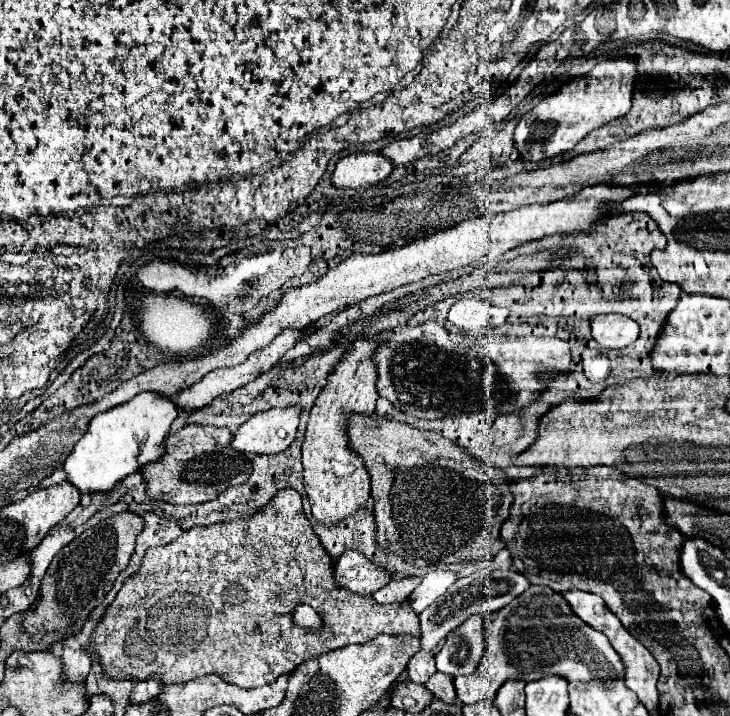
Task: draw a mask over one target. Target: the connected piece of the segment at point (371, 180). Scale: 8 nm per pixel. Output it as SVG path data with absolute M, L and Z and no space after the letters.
M381 153L347 155L335 165L331 183L337 189L373 187L383 183L391 171L393 167L389 165L389 161L385 161L385 157L381 157Z

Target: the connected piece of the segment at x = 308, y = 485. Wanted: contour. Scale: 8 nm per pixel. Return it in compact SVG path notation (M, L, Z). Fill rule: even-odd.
M357 339L353 343L353 353L337 363L337 369L329 377L329 385L317 397L315 407L307 423L305 443L303 443L303 483L307 497L313 507L313 517L325 525L335 525L337 521L349 517L357 509L367 505L369 499L369 473L365 471L363 459L349 447L349 417L353 413L373 415L377 403L375 391L375 365L373 355L379 341Z

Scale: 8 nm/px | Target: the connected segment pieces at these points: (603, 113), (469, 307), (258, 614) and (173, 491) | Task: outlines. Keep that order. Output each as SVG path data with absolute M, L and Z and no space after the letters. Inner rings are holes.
M633 57L615 59L615 77L599 77L591 87L569 81L555 93L539 101L517 125L513 141L519 151L519 157L527 163L541 163L553 159L555 155L571 151L589 131L603 127L605 123L619 119L629 113L631 97L635 93L635 69L637 63Z
M461 299L449 309L447 319L463 331L479 335L487 329L503 325L507 315L509 311L505 307L495 307L481 299Z
M283 489L251 517L209 527L191 527L173 543L147 549L137 577L129 577L121 587L97 631L91 635L91 645L107 677L141 681L151 675L163 675L167 683L187 683L203 675L219 675L225 683L253 689L273 683L279 675L291 673L303 661L315 659L331 649L367 643L381 633L421 635L419 615L411 609L409 601L379 605L371 595L357 595L339 587L333 575L333 559L305 517L301 495L295 489ZM301 603L319 613L323 619L319 629L299 627L293 621L293 611Z
M187 425L181 431L171 433L165 443L165 457L141 469L147 481L149 497L171 505L197 505L213 501L219 493L233 485L245 483L253 471L253 465L245 453L231 447L231 441L233 433L227 427Z

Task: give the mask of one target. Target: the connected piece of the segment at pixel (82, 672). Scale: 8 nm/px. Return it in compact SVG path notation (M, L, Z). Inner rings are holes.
M69 647L63 649L63 665L65 665L65 675L69 681L81 681L87 677L91 669L91 655L85 649L73 651Z

